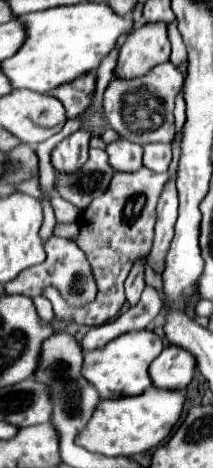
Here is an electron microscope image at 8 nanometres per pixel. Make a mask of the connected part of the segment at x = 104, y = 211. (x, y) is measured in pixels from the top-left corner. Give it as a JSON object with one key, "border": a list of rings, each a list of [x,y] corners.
{"border":[[[142,167],[136,173],[114,173],[114,179],[104,195],[96,197],[84,211],[80,221],[80,231],[74,237],[74,243],[84,251],[94,279],[98,293],[94,301],[86,303],[84,307],[68,307],[64,303],[64,297],[56,287],[44,287],[42,295],[52,303],[56,317],[60,319],[74,319],[78,325],[102,325],[108,319],[114,319],[122,305],[126,303],[124,295],[124,281],[128,277],[128,271],[136,257],[148,255],[152,249],[152,237],[154,237],[154,225],[156,225],[156,203],[160,199],[160,191],[164,189],[164,183],[168,179],[168,173],[154,173],[146,167]]]}

